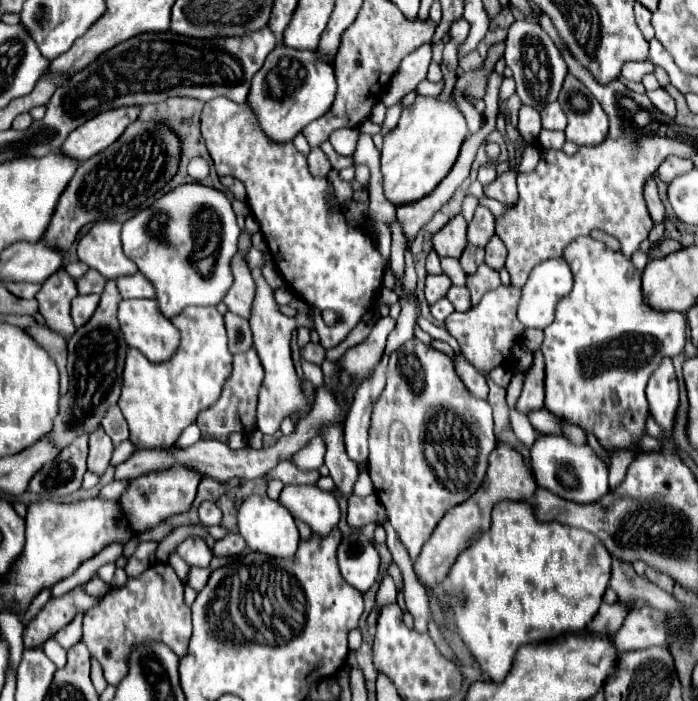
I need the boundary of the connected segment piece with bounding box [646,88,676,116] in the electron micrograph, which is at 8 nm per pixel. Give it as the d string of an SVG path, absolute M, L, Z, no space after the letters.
M658 88L658 90L652 90L652 92L646 92L646 96L648 96L648 98L652 100L652 104L656 104L664 114L668 114L668 116L674 116L674 114L676 114L674 100L672 100L672 96L670 96L666 90Z

